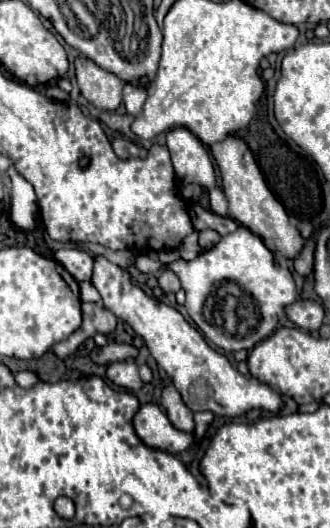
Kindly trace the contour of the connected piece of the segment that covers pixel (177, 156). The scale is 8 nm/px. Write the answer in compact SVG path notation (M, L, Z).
M173 128L167 132L167 148L171 152L173 168L183 184L199 184L203 188L215 186L215 172L205 146L187 128Z

